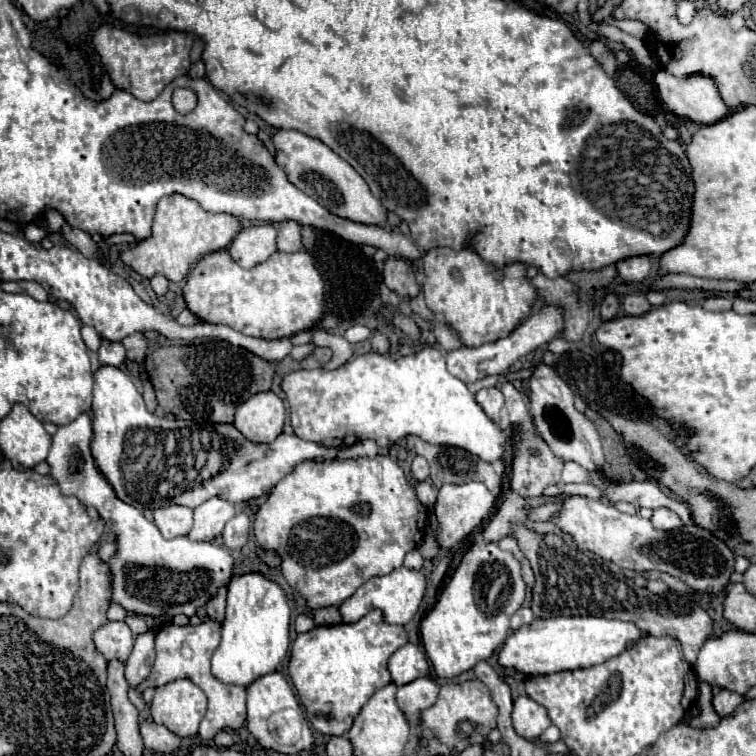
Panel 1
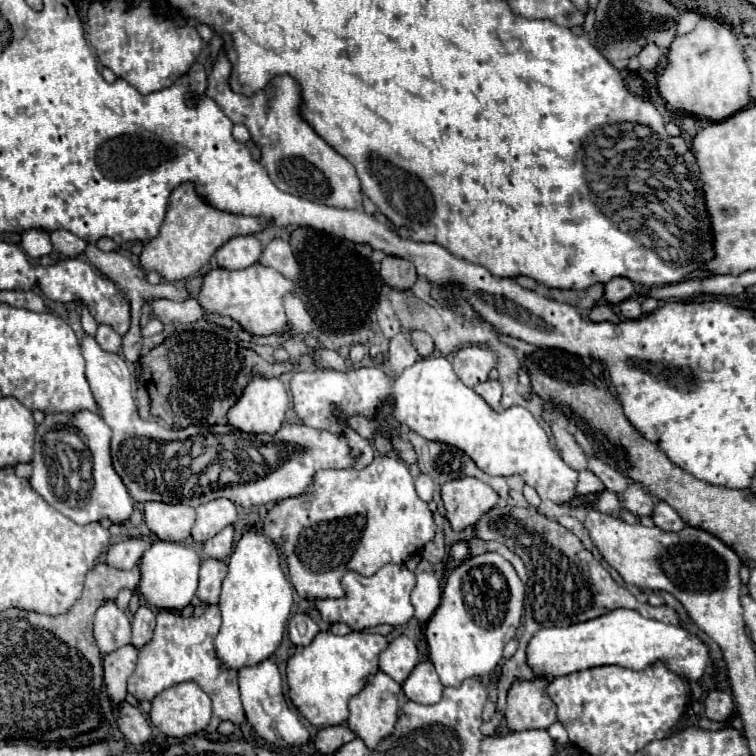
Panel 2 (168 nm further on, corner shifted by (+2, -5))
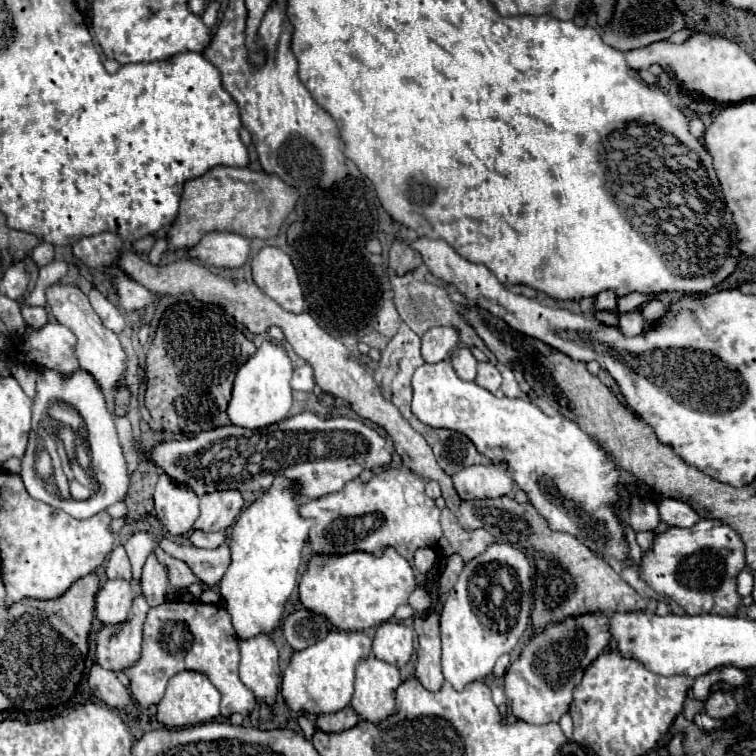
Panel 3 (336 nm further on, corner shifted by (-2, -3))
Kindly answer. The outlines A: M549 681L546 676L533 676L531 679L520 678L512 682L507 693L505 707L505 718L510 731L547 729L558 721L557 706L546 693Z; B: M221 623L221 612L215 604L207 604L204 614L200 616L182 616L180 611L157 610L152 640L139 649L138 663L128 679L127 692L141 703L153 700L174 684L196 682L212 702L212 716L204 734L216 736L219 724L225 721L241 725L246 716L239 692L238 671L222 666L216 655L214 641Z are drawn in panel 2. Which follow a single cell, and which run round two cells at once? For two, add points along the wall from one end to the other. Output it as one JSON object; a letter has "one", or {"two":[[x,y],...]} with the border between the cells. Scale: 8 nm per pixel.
{"A":"one","B":"one"}

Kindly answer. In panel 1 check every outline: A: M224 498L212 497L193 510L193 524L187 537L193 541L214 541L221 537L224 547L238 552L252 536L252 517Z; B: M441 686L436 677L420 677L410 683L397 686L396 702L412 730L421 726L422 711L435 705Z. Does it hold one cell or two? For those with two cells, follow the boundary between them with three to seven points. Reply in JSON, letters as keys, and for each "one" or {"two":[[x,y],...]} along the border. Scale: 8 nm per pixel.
{"A":{"two":[[238,509],[223,527],[221,536]]},"B":"one"}

